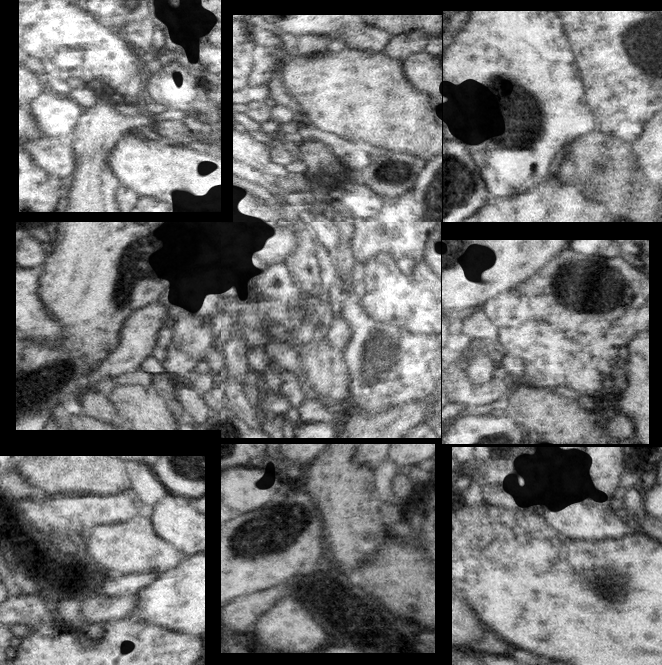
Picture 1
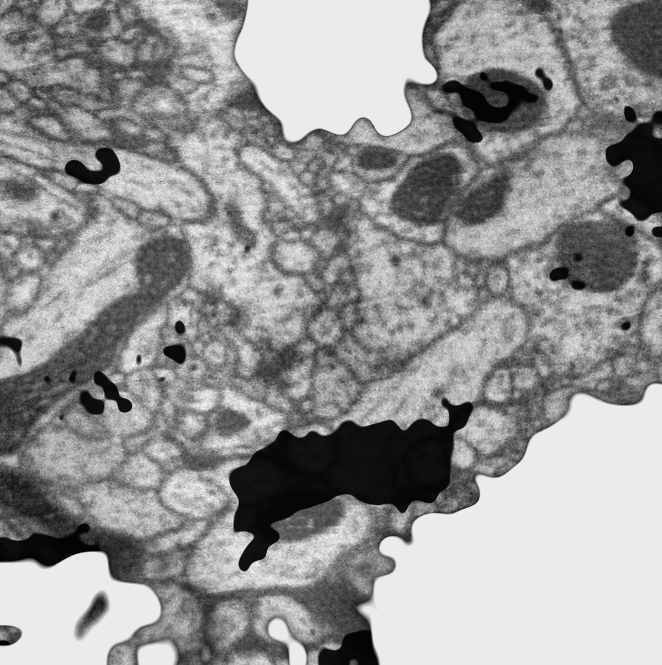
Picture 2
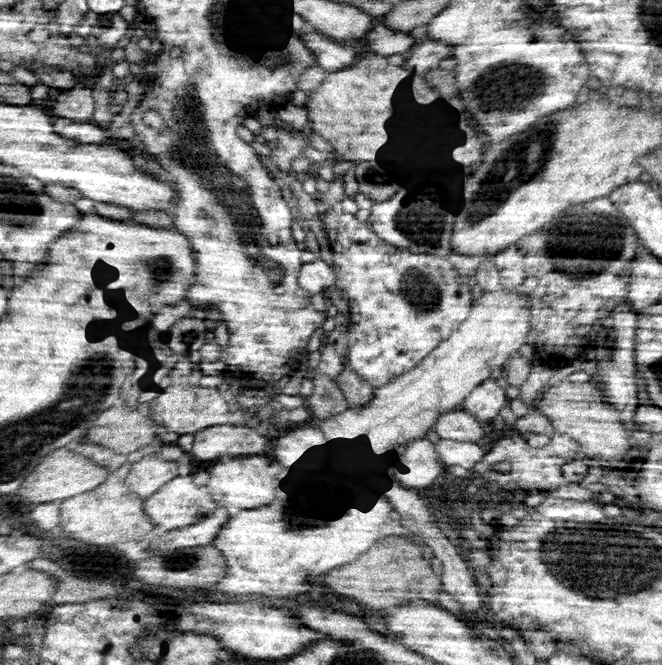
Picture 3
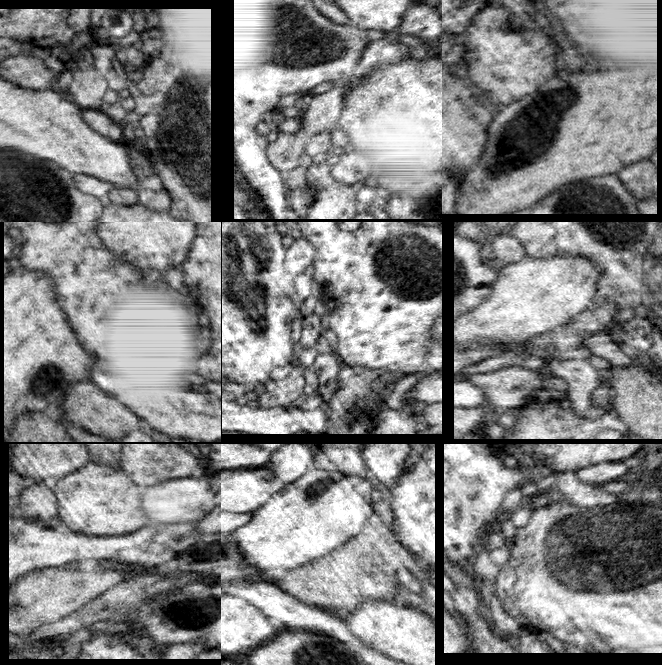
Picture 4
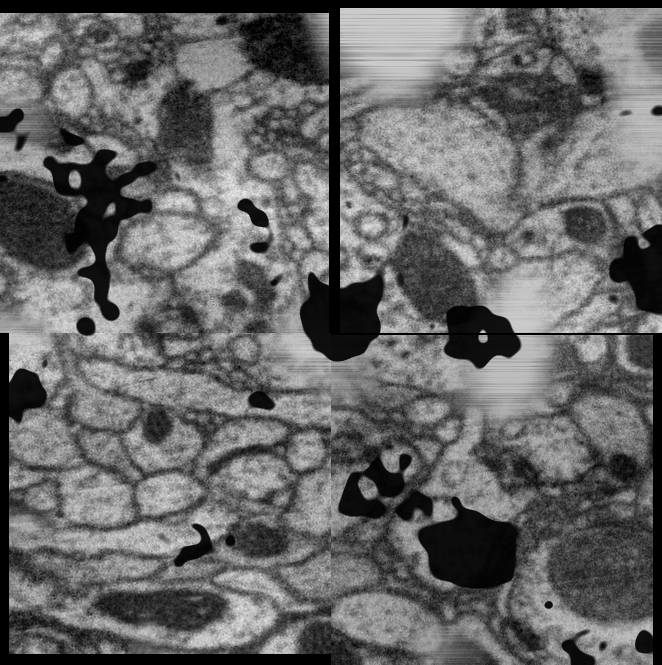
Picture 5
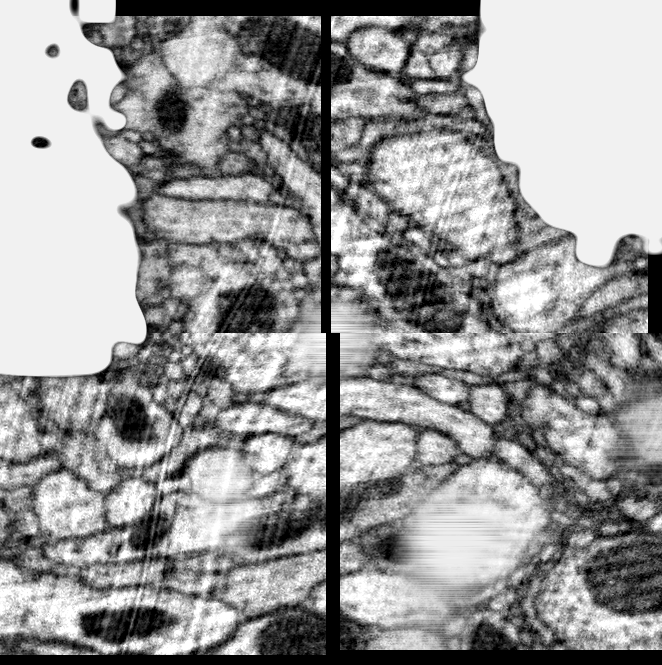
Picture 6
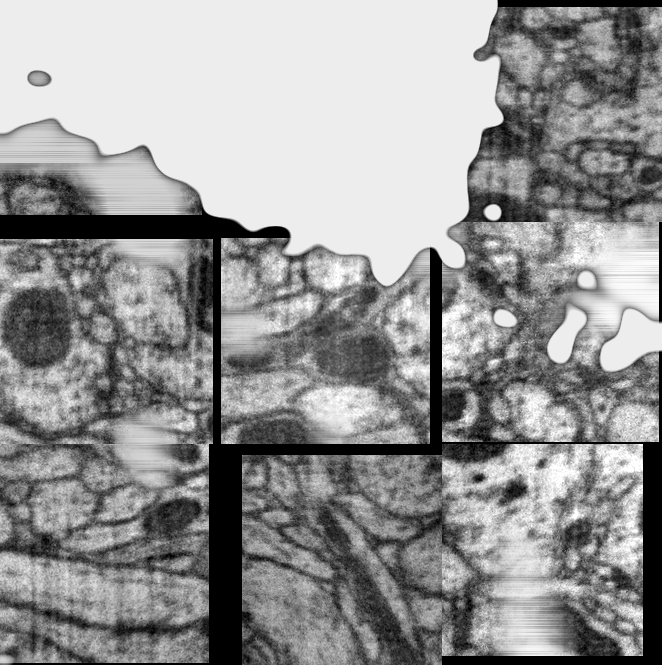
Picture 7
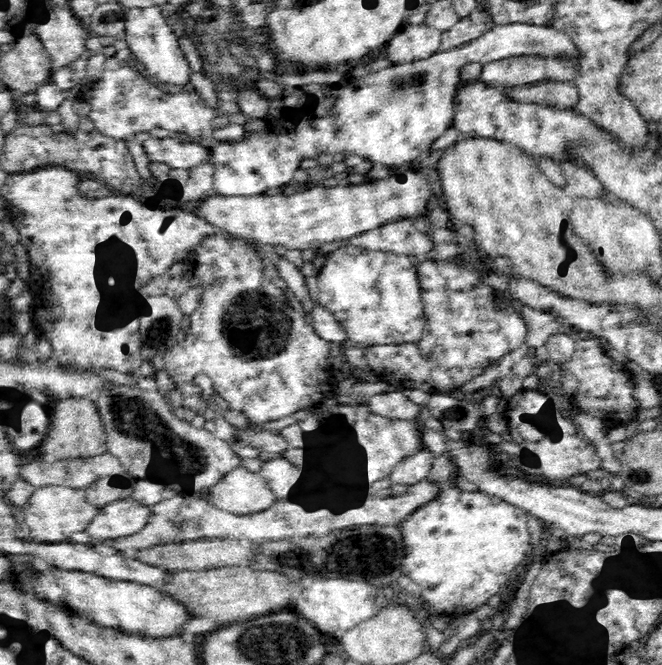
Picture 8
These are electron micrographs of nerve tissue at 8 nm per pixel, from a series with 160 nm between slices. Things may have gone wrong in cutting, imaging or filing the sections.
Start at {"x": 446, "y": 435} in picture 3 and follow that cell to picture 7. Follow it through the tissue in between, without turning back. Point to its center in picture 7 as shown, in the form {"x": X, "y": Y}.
{"x": 170, "y": 417}

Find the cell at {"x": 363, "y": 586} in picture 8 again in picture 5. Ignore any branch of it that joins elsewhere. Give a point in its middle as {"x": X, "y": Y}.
{"x": 391, "y": 622}

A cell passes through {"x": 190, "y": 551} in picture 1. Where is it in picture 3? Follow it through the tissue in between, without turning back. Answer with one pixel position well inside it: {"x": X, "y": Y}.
{"x": 176, "y": 504}

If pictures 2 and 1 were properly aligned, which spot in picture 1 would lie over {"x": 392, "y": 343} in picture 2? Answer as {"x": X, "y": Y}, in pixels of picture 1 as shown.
{"x": 385, "y": 343}

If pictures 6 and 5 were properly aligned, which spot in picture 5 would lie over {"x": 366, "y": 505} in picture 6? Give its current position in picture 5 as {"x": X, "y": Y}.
{"x": 347, "y": 529}

